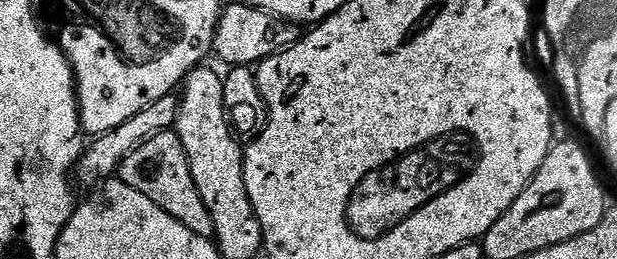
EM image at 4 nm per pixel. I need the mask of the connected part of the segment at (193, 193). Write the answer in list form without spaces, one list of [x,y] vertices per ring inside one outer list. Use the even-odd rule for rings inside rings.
[[[170,129],[151,137],[151,141],[136,147],[121,162],[119,178],[131,189],[143,193],[143,197],[151,197],[159,209],[171,213],[175,221],[187,225],[195,233],[205,239],[213,239],[213,214],[203,205],[203,197],[199,197],[199,189],[191,177],[191,165],[187,161],[187,153],[179,141],[176,130]]]

